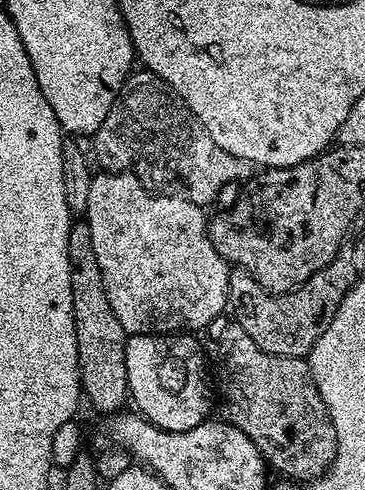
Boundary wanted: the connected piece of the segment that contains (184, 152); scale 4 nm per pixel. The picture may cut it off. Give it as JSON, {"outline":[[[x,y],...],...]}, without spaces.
{"outline":[[[138,68],[131,73],[127,78],[125,84],[122,85],[122,93],[118,95],[118,98],[112,104],[112,108],[108,112],[108,116],[104,116],[104,124],[100,124],[100,128],[94,135],[92,135],[92,142],[94,142],[94,154],[98,157],[98,162],[103,171],[106,172],[129,172],[142,179],[147,186],[151,188],[170,188],[173,182],[183,182],[184,193],[187,198],[191,198],[198,206],[203,208],[209,207],[209,202],[213,203],[217,199],[224,184],[229,184],[233,181],[239,183],[245,183],[246,179],[254,177],[256,173],[256,167],[252,165],[248,160],[240,160],[240,156],[232,156],[232,152],[224,152],[220,148],[220,144],[216,144],[216,140],[212,140],[212,136],[208,136],[206,129],[200,124],[200,120],[196,120],[196,116],[189,108],[184,104],[184,100],[177,94],[176,91],[171,90],[168,84],[164,84],[164,80],[160,80],[160,76],[156,76],[152,71],[145,68]]]}

